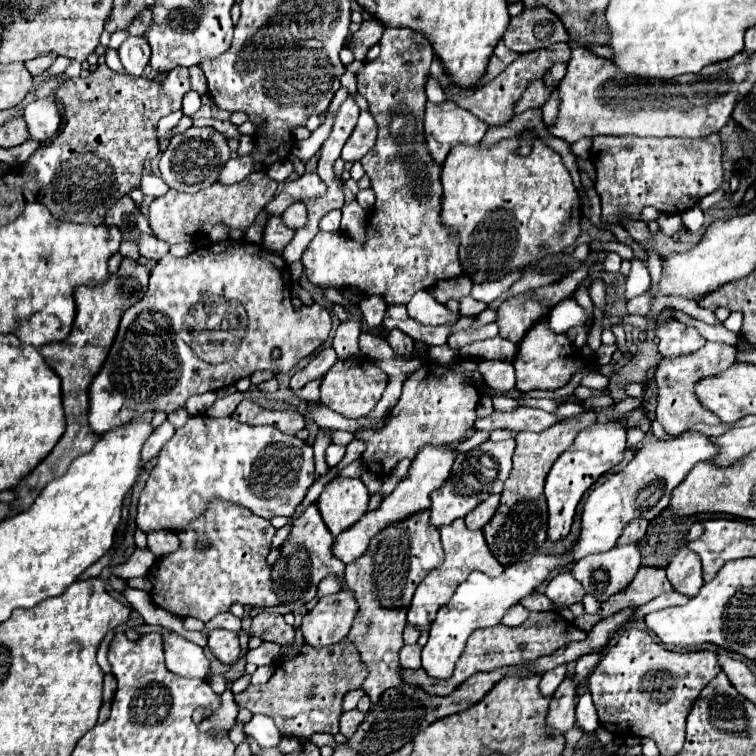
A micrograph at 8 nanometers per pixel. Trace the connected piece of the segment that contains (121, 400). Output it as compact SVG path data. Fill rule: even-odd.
M246 240L214 242L184 258L166 254L152 268L144 298L124 312L108 358L90 384L90 430L94 434L104 434L144 412L162 410L170 414L184 406L190 396L230 386L256 370L272 370L276 374L288 372L298 360L318 350L332 328L330 312L324 306L312 304L300 310L292 308L290 284L290 270L282 256L266 252L260 244L246 244ZM218 314L224 314L220 328ZM274 348L280 348L278 358L272 356Z

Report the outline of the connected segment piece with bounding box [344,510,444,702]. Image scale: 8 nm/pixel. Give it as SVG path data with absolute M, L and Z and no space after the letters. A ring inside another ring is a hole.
M420 510L414 516L382 528L370 540L366 552L352 564L346 564L344 578L360 606L348 632L348 640L358 648L360 660L368 670L362 688L372 702L378 700L386 688L402 682L398 674L398 652L404 644L402 632L406 628L406 612L418 584L432 568L442 564L442 552L438 528L430 524L430 512Z

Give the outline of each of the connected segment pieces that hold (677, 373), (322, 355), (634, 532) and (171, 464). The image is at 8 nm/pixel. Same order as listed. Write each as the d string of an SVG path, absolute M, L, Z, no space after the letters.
M706 342L700 350L682 356L664 356L656 368L656 386L658 386L658 406L656 406L656 420L664 426L668 436L678 436L686 432L690 426L704 422L704 424L720 424L720 418L706 410L698 398L694 396L694 384L698 378L714 376L726 370L736 360L736 346L720 344L720 342Z
M332 346L322 348L322 350L308 362L306 368L302 368L300 372L296 372L296 374L292 376L292 380L290 380L292 390L298 392L298 390L304 388L304 384L308 384L310 380L324 376L324 372L326 372L334 362L338 362L338 354L336 354L336 350L334 350Z
M634 518L622 532L622 536L618 538L618 544L628 544L628 542L638 542L644 534L646 534L648 522L644 518Z
M206 414L188 416L186 424L174 432L174 436L164 444L158 454L156 466L150 470L150 478L140 494L136 508L136 526L144 534L152 530L182 532L194 520L198 520L210 500L222 498L230 504L248 508L252 514L266 520L274 516L292 516L296 506L306 496L310 484L314 482L314 456L312 446L296 436L286 436L270 426L248 426L234 418L210 418Z

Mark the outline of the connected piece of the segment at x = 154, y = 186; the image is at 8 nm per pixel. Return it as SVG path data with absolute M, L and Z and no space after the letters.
M144 174L142 176L142 184L140 184L140 190L146 194L146 196L162 196L168 192L168 186L164 184L164 180L160 176L154 176L154 174Z

